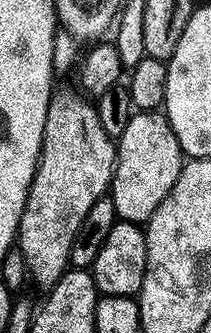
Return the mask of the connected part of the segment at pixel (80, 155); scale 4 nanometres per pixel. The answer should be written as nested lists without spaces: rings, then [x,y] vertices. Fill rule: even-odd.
[[[57,88],[52,94],[46,123],[43,124],[42,147],[39,163],[35,167],[24,210],[19,219],[16,247],[23,257],[27,274],[42,288],[52,289],[58,279],[68,271],[72,257],[72,244],[84,225],[84,220],[92,213],[92,208],[100,201],[100,196],[109,192],[112,184],[112,171],[116,167],[116,141],[102,127],[102,119],[98,119],[95,104],[83,92],[75,93],[72,89]]]

